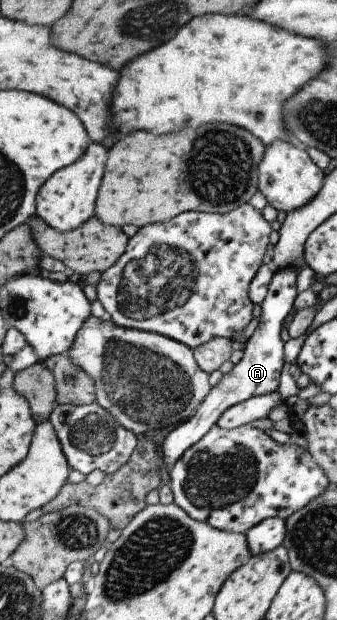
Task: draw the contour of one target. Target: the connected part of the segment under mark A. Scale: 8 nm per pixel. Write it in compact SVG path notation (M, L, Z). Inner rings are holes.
M283 268L276 270L271 275L271 280L260 303L260 317L258 326L247 339L243 350L243 356L233 365L227 374L215 386L211 386L204 399L198 404L194 415L183 424L179 424L168 432L162 442L163 461L166 465L172 465L189 447L192 447L209 429L216 423L220 414L230 406L243 402L252 396L261 396L276 391L280 369L284 367L282 358L282 344L280 340L280 328L284 319L293 309L293 301L296 295L295 277L298 270Z

